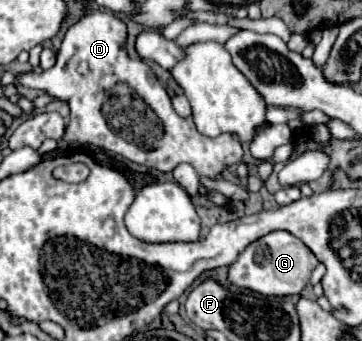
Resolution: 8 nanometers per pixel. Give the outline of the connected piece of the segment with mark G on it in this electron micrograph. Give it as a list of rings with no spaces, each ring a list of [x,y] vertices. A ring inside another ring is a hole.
[[[276,230],[252,242],[244,252],[240,252],[238,260],[230,264],[228,278],[240,288],[248,288],[264,296],[290,296],[302,292],[302,288],[310,282],[310,274],[316,264],[316,256],[302,240],[298,240],[290,232]]]

